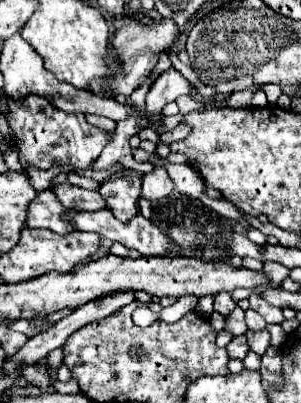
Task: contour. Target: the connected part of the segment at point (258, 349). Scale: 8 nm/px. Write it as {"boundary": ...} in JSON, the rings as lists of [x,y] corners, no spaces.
{"boundary":[[[248,330],[246,332],[246,338],[248,338],[248,344],[250,344],[250,350],[256,352],[256,354],[264,354],[266,348],[270,346],[270,332],[268,330],[260,330],[260,332],[254,332],[254,330]]]}

